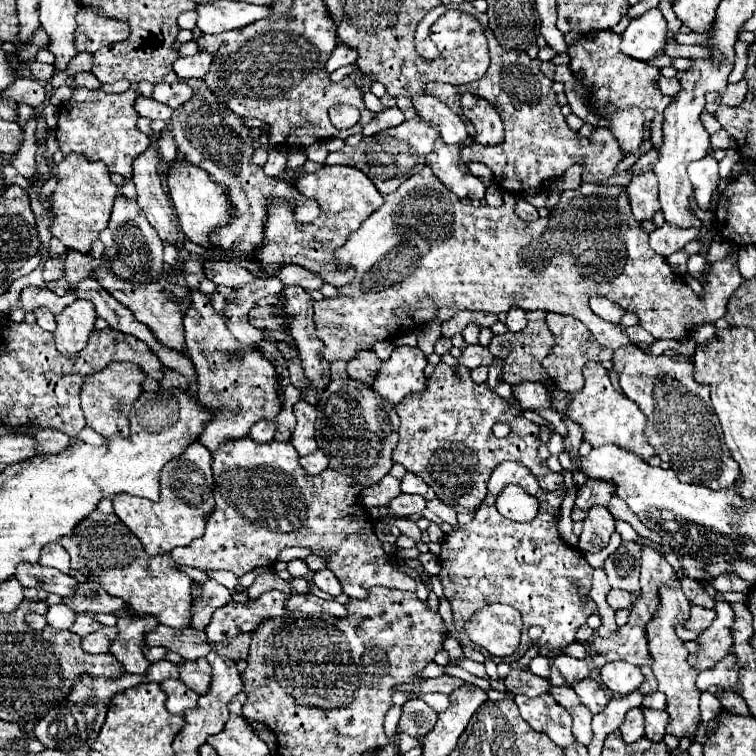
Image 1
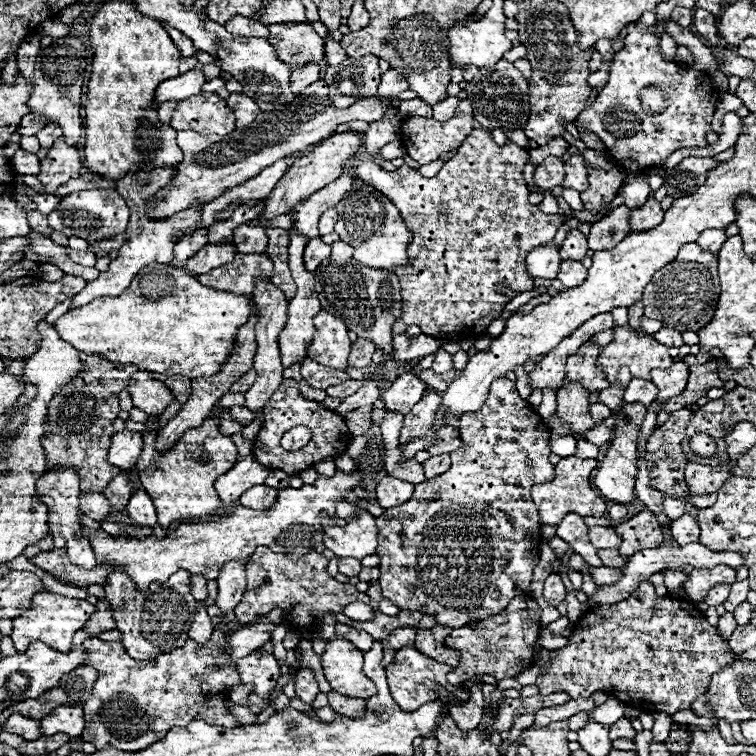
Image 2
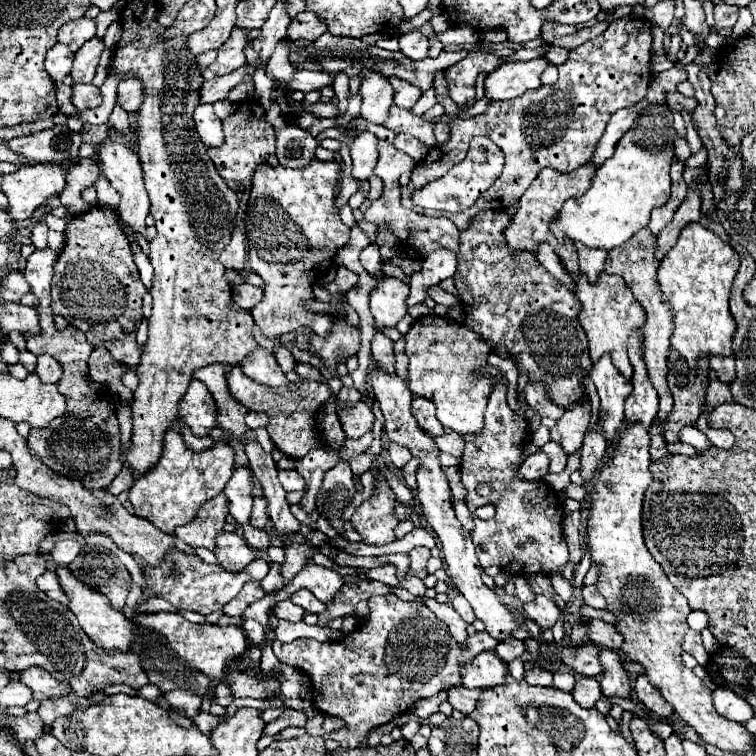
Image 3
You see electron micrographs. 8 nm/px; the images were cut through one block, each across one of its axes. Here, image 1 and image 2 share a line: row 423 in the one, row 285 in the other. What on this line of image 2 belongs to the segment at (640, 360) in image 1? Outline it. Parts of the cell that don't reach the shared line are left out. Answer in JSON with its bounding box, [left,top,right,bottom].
[642,244,720,332]

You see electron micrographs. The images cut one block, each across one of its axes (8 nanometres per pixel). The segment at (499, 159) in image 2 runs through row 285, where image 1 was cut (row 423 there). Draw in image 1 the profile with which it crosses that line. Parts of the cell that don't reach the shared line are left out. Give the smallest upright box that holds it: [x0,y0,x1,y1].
[392,362,564,512]

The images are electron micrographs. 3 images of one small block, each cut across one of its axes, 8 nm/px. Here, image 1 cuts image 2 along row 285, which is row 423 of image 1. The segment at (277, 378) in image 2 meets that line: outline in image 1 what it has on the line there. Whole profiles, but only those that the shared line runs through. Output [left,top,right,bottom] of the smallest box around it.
[250,420,274,444]

